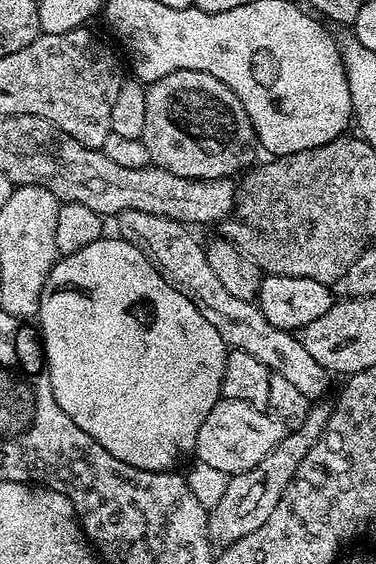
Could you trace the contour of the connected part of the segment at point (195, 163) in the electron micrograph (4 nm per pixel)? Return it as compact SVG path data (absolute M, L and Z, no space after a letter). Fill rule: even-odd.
M179 69L151 82L146 89L146 127L142 138L151 164L186 179L218 179L232 177L247 170L257 160L256 132L234 91L214 75L202 71Z

